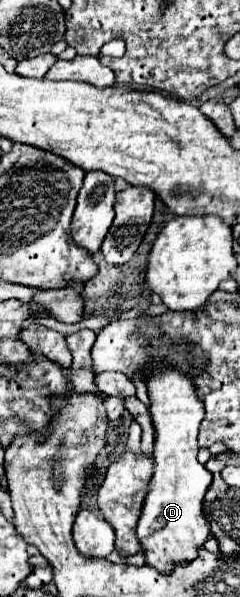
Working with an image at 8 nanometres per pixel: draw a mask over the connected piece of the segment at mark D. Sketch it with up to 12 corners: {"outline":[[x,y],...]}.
{"outline":[[159,361],[143,377],[155,467],[137,537],[169,573],[211,535],[197,461],[205,409]]}

